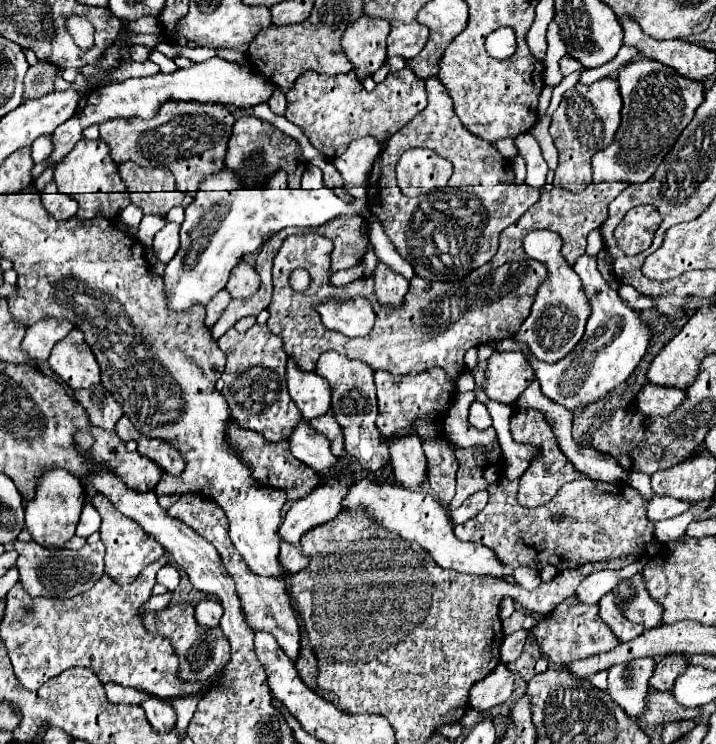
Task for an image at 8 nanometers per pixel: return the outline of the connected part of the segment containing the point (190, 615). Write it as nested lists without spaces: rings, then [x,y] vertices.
[[[180,602],[180,604],[172,604],[158,612],[148,612],[144,616],[144,626],[148,626],[150,632],[158,632],[158,634],[170,638],[170,642],[176,648],[176,654],[180,658],[178,676],[184,682],[206,680],[210,676],[220,674],[230,658],[230,646],[228,646],[228,640],[224,638],[222,630],[218,626],[214,626],[214,628],[200,626],[194,618],[194,606],[190,602]]]

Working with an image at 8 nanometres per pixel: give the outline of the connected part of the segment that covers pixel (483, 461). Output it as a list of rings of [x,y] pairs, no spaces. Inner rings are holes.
[[[450,444],[450,446],[460,466],[456,472],[456,496],[448,506],[448,510],[454,510],[468,496],[472,496],[474,492],[486,490],[492,482],[500,478],[500,474],[496,472],[496,464],[490,462],[488,456],[504,456],[504,454],[500,444],[492,446],[492,450],[480,450],[476,446],[462,448],[456,444]]]

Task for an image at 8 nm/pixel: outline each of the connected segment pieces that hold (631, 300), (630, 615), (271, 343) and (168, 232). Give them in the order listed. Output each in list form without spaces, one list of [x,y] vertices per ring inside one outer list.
[[[620,284],[618,288],[620,298],[635,310],[650,309],[656,305],[655,298],[640,294],[634,287],[626,284]]]
[[[634,574],[628,578],[630,586],[634,588],[634,596],[628,602],[618,602],[624,616],[632,622],[644,624],[646,630],[662,624],[662,606],[648,594],[644,586],[644,576]]]
[[[254,324],[244,334],[236,332],[236,328],[230,328],[218,340],[218,346],[226,354],[226,370],[222,374],[222,396],[228,402],[232,420],[236,420],[240,428],[248,428],[262,434],[268,442],[288,440],[302,416],[286,388],[288,356],[284,352],[282,338],[272,334],[266,324]]]
[[[166,224],[158,234],[156,234],[156,238],[154,238],[154,250],[156,250],[156,254],[158,254],[158,260],[160,262],[164,262],[164,264],[168,264],[172,258],[174,258],[174,254],[176,254],[176,250],[180,248],[180,226],[178,224]]]

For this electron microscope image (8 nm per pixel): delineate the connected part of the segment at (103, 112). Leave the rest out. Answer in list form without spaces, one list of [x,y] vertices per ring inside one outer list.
[[[210,58],[206,62],[192,64],[190,68],[180,68],[170,74],[158,72],[148,78],[128,78],[124,82],[112,82],[104,88],[94,90],[86,98],[86,106],[82,108],[82,112],[74,114],[74,118],[70,118],[68,122],[64,122],[62,126],[58,126],[52,132],[54,150],[50,152],[50,156],[44,162],[34,164],[31,171],[33,179],[37,179],[48,166],[60,164],[66,158],[66,154],[76,146],[76,142],[82,140],[82,132],[94,124],[102,124],[102,122],[108,122],[114,118],[132,118],[132,116],[146,120],[146,118],[156,116],[160,106],[168,100],[232,104],[238,110],[248,110],[248,108],[254,108],[262,102],[268,102],[268,98],[276,90],[276,84],[270,78],[264,78],[262,74],[256,74],[254,70],[248,70],[248,68],[252,68],[248,62],[244,66],[240,66],[240,64],[226,62],[222,58]]]

